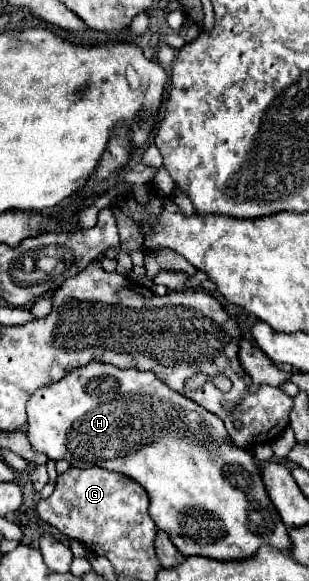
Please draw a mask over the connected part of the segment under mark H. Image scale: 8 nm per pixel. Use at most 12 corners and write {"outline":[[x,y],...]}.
{"outline":[[154,373],[28,399],[34,453],[124,473],[186,555],[292,551],[254,457]]}

